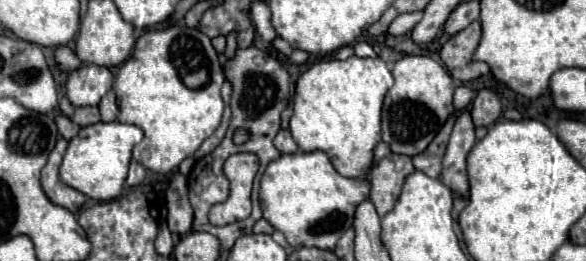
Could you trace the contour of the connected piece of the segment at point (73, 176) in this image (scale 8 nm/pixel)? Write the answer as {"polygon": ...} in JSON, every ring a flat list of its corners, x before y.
{"polygon":[[119,121,111,123,95,123,87,125,79,131,77,137,69,141,69,147,65,151,59,177,69,187,81,191,83,195,95,199,95,201,111,201,121,195,133,145,137,145,143,139,143,131,137,125,123,125]]}

